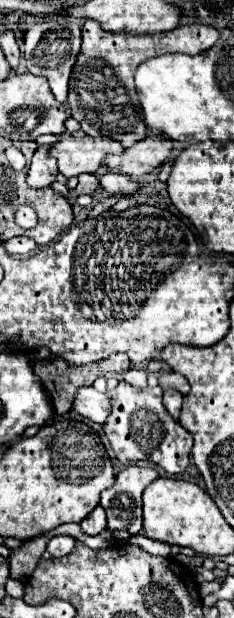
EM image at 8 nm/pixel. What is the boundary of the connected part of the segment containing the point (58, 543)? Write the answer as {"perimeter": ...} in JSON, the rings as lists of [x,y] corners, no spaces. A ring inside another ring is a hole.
{"perimeter":[[[54,536],[48,542],[48,552],[52,558],[62,558],[74,548],[74,538],[72,536]]]}

